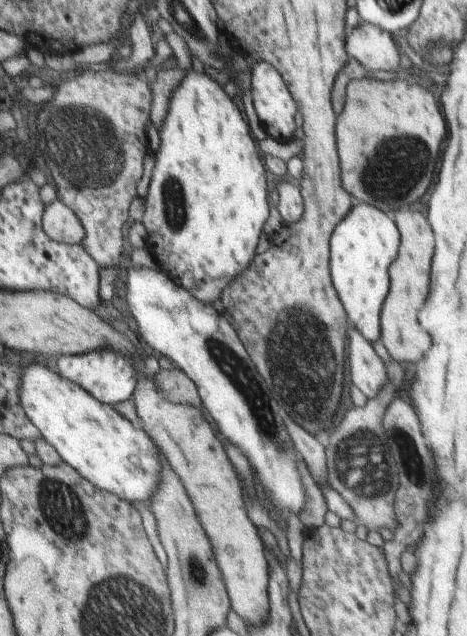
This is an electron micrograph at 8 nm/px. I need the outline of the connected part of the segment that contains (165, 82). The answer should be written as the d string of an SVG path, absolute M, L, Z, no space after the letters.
M171 68L167 70L158 70L155 75L154 83L150 83L150 89L154 93L154 103L152 103L152 113L150 121L159 131L162 121L168 113L170 95L176 89L178 83L186 73L185 69Z

